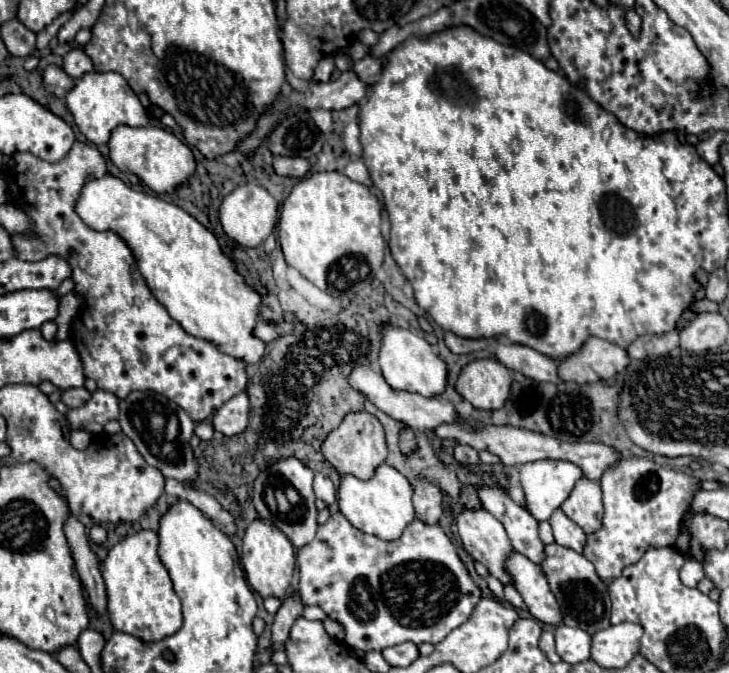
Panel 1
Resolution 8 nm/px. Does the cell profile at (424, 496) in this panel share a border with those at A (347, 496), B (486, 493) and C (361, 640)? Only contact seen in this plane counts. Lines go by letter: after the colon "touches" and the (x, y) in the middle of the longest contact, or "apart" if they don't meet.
A: touches (412, 500)
B: apart
C: touches (425, 522)

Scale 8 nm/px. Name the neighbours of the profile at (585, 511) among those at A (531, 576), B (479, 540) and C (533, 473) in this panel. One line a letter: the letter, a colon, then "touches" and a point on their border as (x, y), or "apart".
A: apart
B: apart
C: touches (570, 491)

